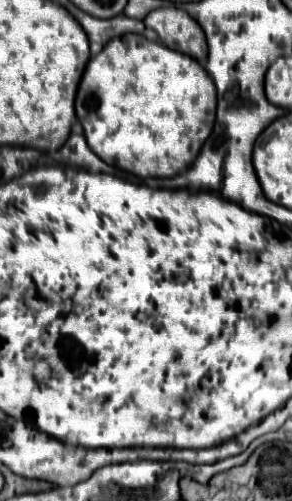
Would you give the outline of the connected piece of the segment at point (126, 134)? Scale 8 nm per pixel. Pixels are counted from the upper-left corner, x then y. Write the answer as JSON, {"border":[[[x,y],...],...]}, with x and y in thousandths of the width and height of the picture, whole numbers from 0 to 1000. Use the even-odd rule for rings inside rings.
{"border":[[[455,66],[394,74],[339,110],[312,114],[257,198],[264,238],[284,250],[291,277],[346,321],[469,353],[551,357],[599,353],[661,329],[702,277],[729,261],[736,218],[743,186],[729,178],[729,162],[661,114]]]}

